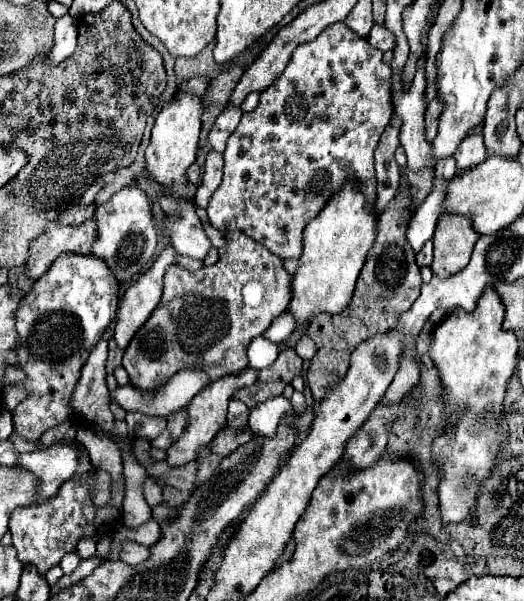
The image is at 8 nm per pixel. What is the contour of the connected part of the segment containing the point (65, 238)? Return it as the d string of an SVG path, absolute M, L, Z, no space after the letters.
M96 217L80 225L56 225L30 243L28 271L38 279L62 253L88 255L96 243Z

